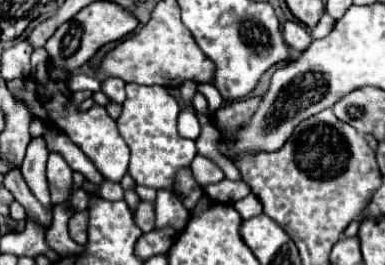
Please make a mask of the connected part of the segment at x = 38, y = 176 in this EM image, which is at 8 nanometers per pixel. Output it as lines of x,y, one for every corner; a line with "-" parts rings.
43,136
39,138
31,138
27,152
25,152
25,160
21,164
21,172
23,178
27,178
27,186
31,188
33,196
47,208
53,208
51,196
49,196
49,182
45,176
45,162
47,162
49,150
47,150
47,142

